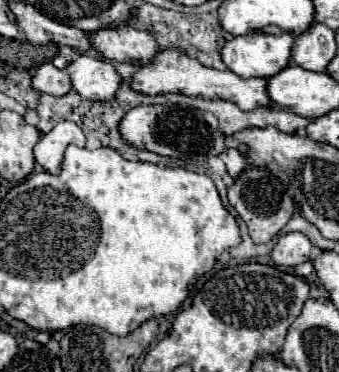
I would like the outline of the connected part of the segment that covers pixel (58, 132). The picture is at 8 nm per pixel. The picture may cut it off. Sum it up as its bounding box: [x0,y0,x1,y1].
[34,120,86,174]

